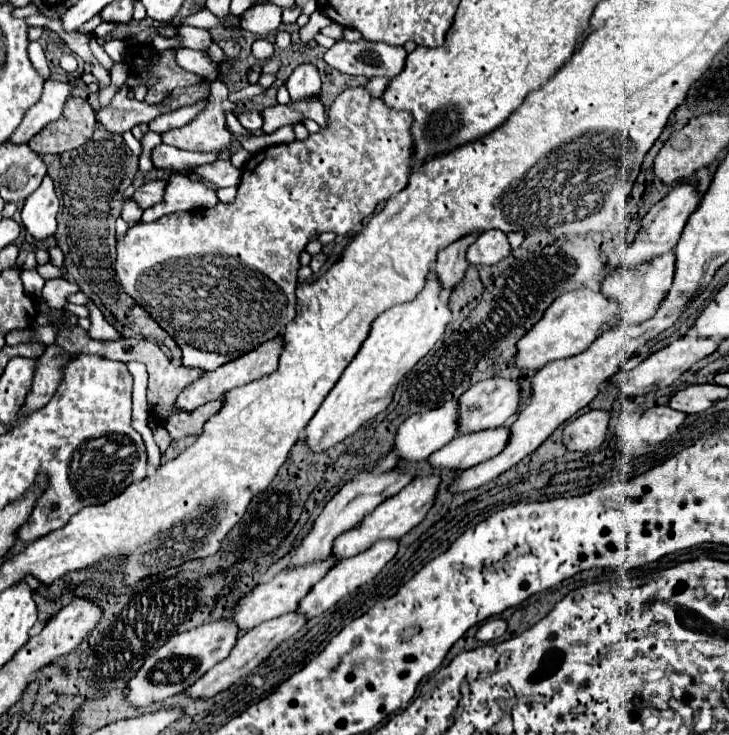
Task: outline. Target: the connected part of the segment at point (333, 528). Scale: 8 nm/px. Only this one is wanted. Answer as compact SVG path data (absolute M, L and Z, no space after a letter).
M398 468L386 470L386 472L370 472L370 470L362 470L358 472L350 482L346 482L336 494L334 498L324 506L324 510L320 512L320 516L316 518L312 530L304 536L302 544L294 550L288 566L302 566L320 558L326 558L332 552L332 544L336 540L336 536L340 536L346 530L352 530L354 526L358 526L366 514L370 514L378 504L382 504L384 500L392 498L394 494L398 494L404 486L408 486L414 480L414 474L410 472L402 472Z

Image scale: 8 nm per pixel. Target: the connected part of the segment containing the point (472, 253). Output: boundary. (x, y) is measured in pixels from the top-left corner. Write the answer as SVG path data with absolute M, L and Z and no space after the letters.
M486 230L482 232L476 242L466 252L470 264L498 264L500 260L510 256L510 244L506 240L504 232L498 230Z

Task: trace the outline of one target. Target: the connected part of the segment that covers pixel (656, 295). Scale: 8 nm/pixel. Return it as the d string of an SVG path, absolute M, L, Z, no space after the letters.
M666 252L666 254L660 254L660 256L654 256L652 260L648 262L642 262L642 264L636 264L636 266L622 266L618 268L614 274L606 276L602 280L602 286L600 286L600 292L604 296L610 296L614 300L620 302L620 312L618 316L612 320L612 324L608 326L614 326L616 322L626 322L626 324L640 324L644 320L650 318L650 314L654 314L658 310L658 304L660 300L664 300L666 292L670 290L670 284L672 284L672 278L674 278L674 252Z

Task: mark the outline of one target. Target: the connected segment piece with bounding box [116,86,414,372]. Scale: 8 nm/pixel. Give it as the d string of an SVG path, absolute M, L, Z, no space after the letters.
M348 88L344 90L334 104L328 110L328 128L320 130L318 134L310 134L308 140L296 140L290 144L278 144L270 146L266 150L260 150L252 154L252 158L244 164L242 168L242 182L238 186L236 200L230 204L218 204L210 210L192 210L192 212L174 212L166 214L156 222L144 224L138 222L128 234L124 236L122 242L118 242L118 262L116 262L116 276L122 282L122 288L138 302L154 320L176 340L180 350L184 350L182 356L182 366L186 368L200 368L200 370L216 370L218 366L236 360L238 356L258 348L260 344L280 336L290 320L296 316L296 286L298 286L298 268L300 268L300 254L304 252L306 244L320 236L322 232L336 232L336 234L346 234L350 232L356 224L360 224L366 216L374 214L378 204L382 200L392 198L400 190L406 188L408 178L410 178L410 168L412 168L412 154L414 154L414 140L410 134L412 128L412 114L410 112L398 112L394 108L388 108L382 98L374 98L366 92L366 88Z

